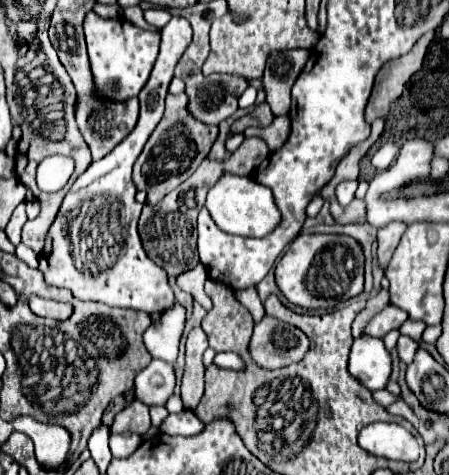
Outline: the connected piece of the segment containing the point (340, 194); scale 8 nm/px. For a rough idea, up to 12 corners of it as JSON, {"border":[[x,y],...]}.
{"border":[[341,182],[337,200],[347,206],[355,198],[357,182]]}

